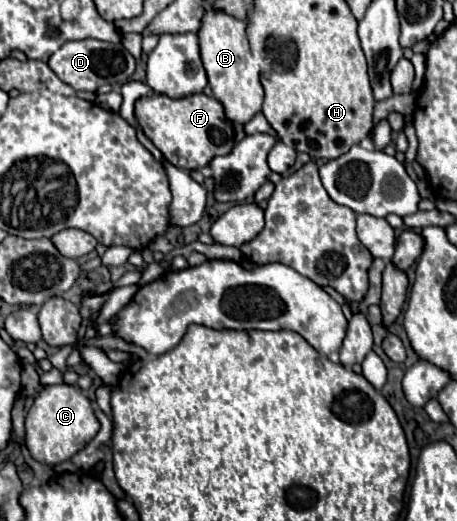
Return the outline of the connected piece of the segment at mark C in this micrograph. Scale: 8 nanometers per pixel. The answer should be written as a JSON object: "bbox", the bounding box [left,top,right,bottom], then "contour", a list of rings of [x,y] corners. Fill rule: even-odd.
{"bbox":[25,382,99,466],"contour":[[[61,382],[55,386],[45,386],[37,394],[25,418],[25,430],[27,430],[27,448],[31,456],[47,466],[53,466],[65,462],[75,452],[83,450],[83,446],[87,446],[87,442],[91,442],[99,432],[99,420],[93,412],[91,400],[83,394],[83,390],[79,386]]]}

